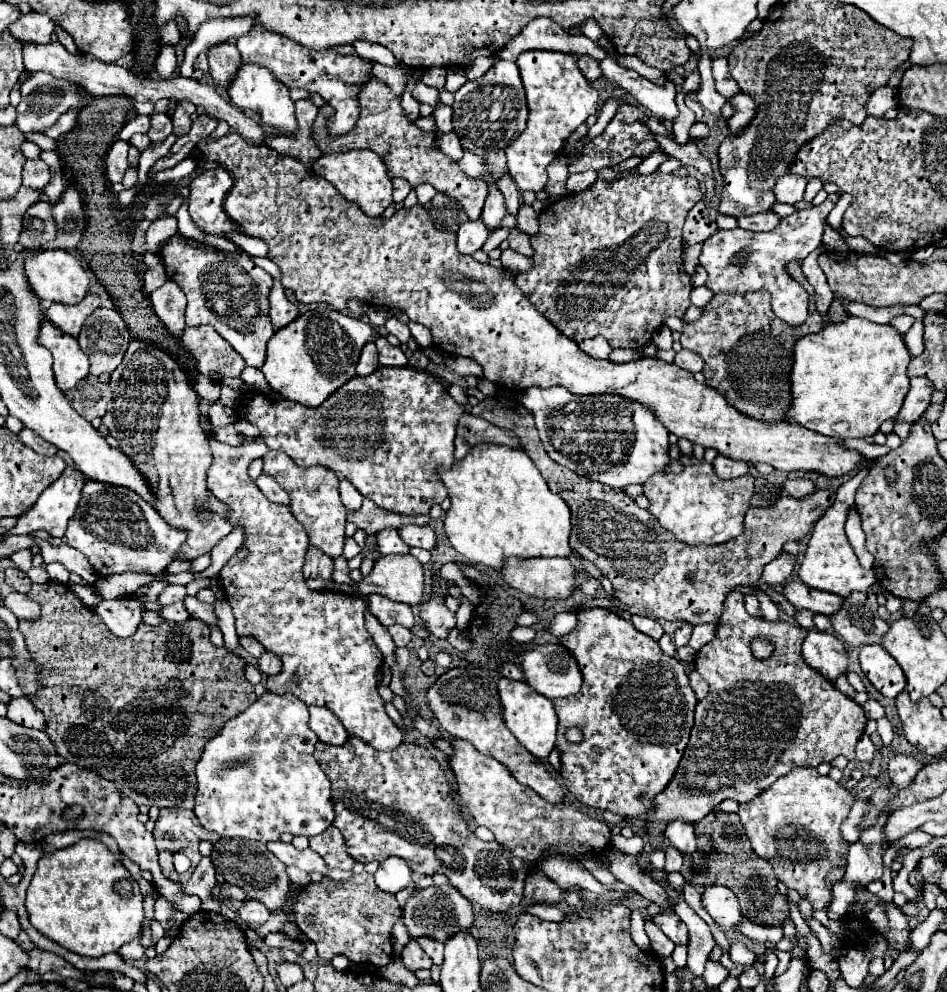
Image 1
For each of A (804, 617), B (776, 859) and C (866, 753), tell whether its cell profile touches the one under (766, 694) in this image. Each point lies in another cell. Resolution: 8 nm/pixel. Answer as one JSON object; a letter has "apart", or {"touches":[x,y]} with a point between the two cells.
{"A":{"touches":[798,625]},"B":{"touches":[776,780]},"C":{"touches":[856,744]}}

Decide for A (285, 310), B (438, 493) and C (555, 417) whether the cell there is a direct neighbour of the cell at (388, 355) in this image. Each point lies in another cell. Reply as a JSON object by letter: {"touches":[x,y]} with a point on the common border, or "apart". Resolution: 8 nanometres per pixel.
{"A":"apart","B":{"touches":[393,366]},"C":"apart"}

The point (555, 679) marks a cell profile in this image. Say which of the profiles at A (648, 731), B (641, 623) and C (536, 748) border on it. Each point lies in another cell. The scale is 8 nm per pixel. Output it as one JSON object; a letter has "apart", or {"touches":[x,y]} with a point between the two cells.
{"A":{"touches":[579,668]},"B":"apart","C":{"touches":[537,691]}}

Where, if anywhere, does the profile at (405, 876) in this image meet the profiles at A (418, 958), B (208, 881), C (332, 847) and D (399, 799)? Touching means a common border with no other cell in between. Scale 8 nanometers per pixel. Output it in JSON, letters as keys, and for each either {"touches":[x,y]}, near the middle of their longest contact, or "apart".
{"A":"apart","B":"apart","C":"apart","D":{"touches":[401,858]}}

